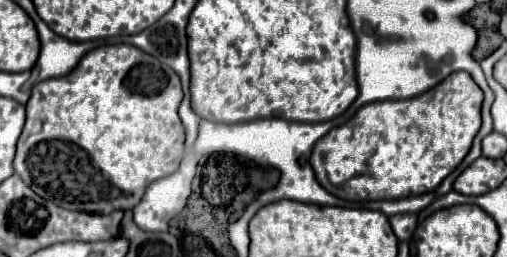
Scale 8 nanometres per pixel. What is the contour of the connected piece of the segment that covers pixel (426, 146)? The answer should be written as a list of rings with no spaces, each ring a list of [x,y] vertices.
[[[452,72],[416,98],[364,104],[346,124],[316,142],[310,156],[316,180],[344,200],[394,200],[432,192],[468,154],[480,128],[482,98],[468,72]]]

